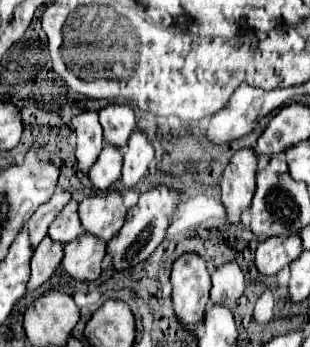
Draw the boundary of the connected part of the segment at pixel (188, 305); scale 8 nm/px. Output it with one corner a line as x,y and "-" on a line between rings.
184,253
174,261
170,283
174,311
180,323
186,329
196,331
198,323
202,323
210,291
210,273
206,269
206,261
198,253

